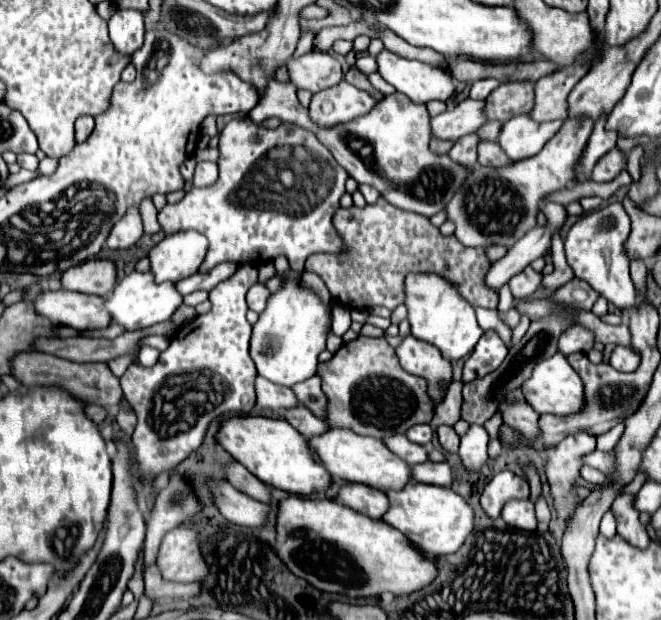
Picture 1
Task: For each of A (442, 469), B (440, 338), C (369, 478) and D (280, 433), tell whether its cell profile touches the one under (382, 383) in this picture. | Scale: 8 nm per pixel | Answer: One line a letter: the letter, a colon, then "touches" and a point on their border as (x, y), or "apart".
A: apart
B: apart
C: touches (356, 433)
D: apart

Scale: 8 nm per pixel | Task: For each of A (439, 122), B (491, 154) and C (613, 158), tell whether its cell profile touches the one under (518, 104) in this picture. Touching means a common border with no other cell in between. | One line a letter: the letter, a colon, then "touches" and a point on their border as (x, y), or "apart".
A: touches (483, 112)
B: apart
C: apart

